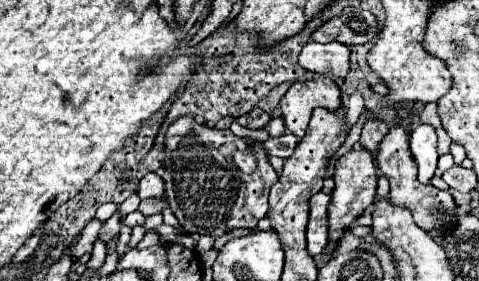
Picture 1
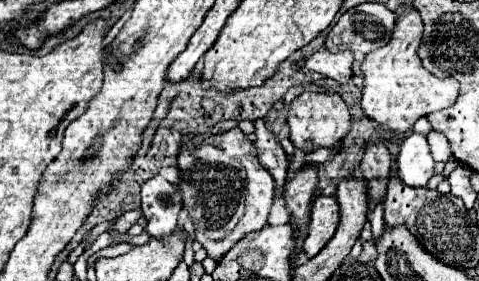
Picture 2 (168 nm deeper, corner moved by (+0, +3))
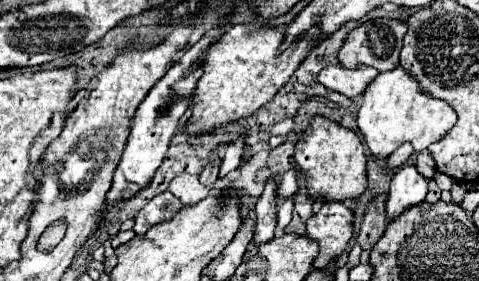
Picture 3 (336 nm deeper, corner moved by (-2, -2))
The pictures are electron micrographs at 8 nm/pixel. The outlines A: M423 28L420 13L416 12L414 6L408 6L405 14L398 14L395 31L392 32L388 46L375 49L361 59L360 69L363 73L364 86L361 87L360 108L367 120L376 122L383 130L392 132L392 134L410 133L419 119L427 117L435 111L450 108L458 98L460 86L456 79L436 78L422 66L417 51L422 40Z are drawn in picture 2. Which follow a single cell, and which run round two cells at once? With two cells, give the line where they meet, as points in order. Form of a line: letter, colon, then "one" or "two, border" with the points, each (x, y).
A: one

